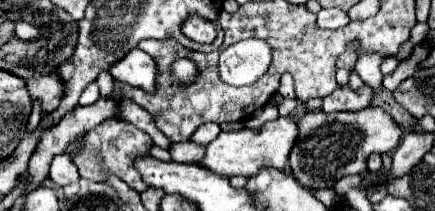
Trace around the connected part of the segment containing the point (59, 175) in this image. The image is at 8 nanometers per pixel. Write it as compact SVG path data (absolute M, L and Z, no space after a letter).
M61 153L51 163L51 175L49 175L59 187L65 187L73 181L79 181L79 173L75 163L71 161L69 153Z

